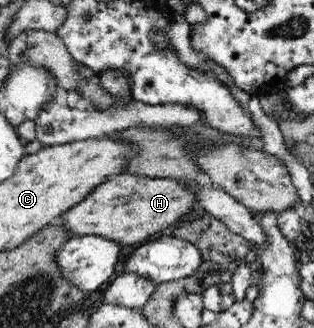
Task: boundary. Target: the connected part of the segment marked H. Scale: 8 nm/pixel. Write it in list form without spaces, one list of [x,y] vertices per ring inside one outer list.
[[[127,172],[109,177],[81,203],[65,212],[58,222],[68,227],[71,237],[100,234],[101,237],[115,238],[122,245],[134,244],[153,233],[171,230],[179,219],[195,209],[195,198],[197,195],[193,197],[193,193],[185,191],[173,178],[149,179]]]

